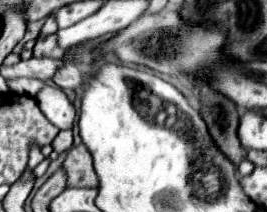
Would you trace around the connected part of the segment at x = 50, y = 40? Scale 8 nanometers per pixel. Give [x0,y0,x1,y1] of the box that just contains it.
[33,36,63,58]

